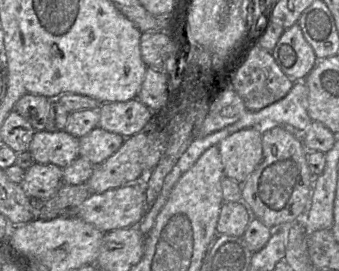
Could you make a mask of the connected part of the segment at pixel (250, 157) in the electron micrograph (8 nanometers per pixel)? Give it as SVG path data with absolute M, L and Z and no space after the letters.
M245 128L232 133L217 145L224 174L243 184L263 157L262 131Z

